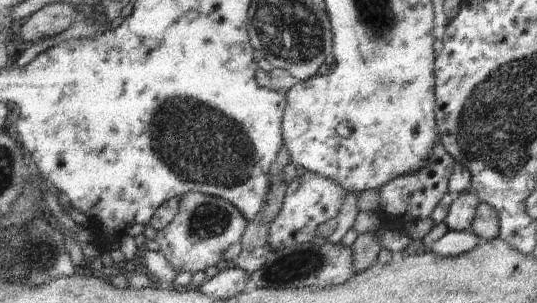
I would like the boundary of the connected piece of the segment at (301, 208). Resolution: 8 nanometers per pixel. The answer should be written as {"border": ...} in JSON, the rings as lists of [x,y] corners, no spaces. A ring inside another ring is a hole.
{"border":[[[307,172],[289,184],[284,199],[284,206],[276,220],[270,227],[269,241],[273,250],[285,249],[300,243],[309,243],[315,238],[317,226],[321,226],[327,220],[336,218],[344,206],[348,192],[333,182],[315,172]]]}

